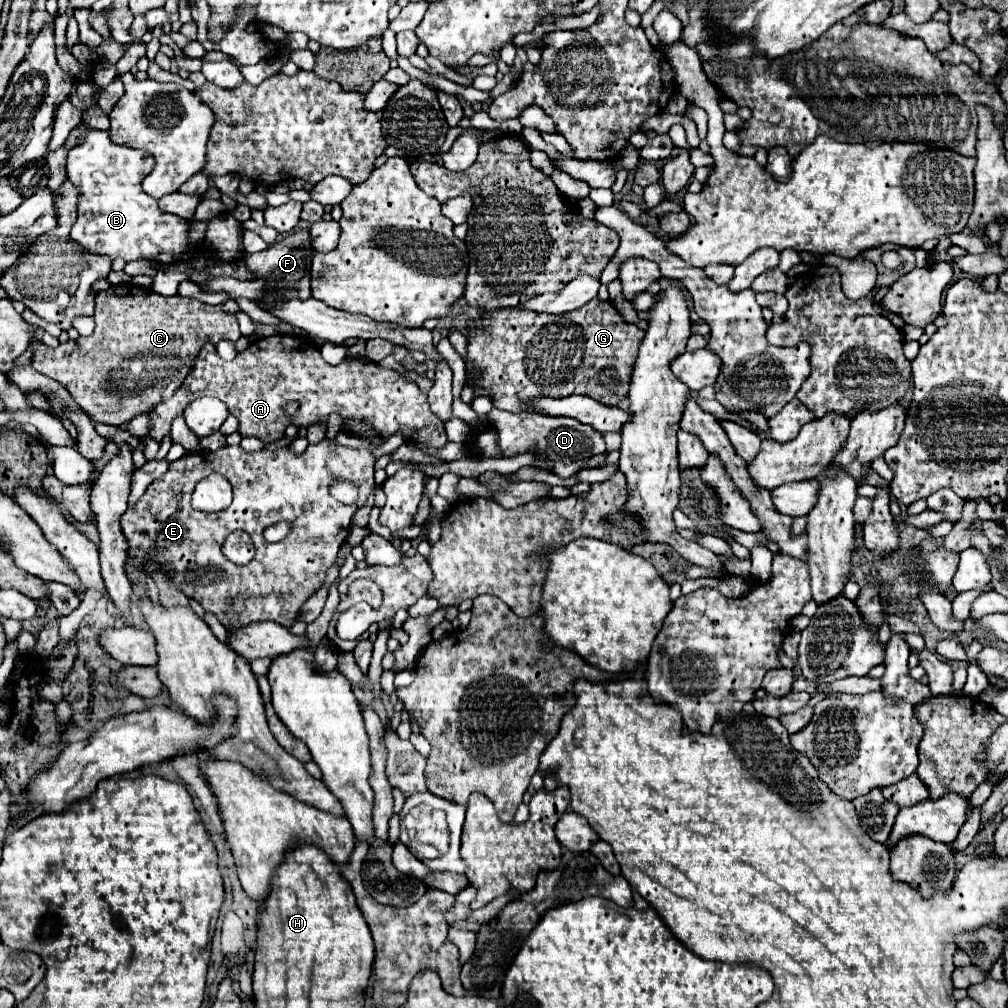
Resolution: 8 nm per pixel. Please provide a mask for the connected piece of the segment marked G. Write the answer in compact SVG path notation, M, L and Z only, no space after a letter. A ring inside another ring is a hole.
M597 297L591 299L589 303L585 303L585 307L579 307L577 311L569 311L565 315L533 315L525 309L497 309L497 311L487 311L487 317L483 319L483 329L471 329L471 341L467 345L467 355L469 359L481 369L481 375L475 379L475 391L477 389L487 389L491 393L491 399L493 399L493 405L499 407L499 409L507 409L511 413L519 413L519 411L525 411L525 409L531 409L529 403L531 399L535 397L569 397L569 395L589 395L605 405L617 405L621 399L627 397L627 389L629 389L629 379L631 379L631 371L633 371L633 359L637 357L637 347L641 343L641 339L645 337L645 331L639 329L637 325L633 323L627 323L623 321L621 313L611 305L611 301L599 301Z

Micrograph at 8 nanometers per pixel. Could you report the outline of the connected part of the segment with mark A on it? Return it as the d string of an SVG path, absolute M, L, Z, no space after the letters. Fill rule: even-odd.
M291 335L255 339L251 347L239 353L233 361L223 361L217 355L215 345L207 343L199 351L193 371L189 371L177 393L149 413L151 437L161 441L171 431L171 421L183 415L187 403L205 395L217 397L227 405L229 413L239 419L241 437L257 437L263 443L281 439L287 425L307 427L315 421L327 423L329 413L339 413L343 419L367 419L383 439L401 431L405 441L427 443L433 447L443 447L447 443L445 427L429 411L427 395L417 383L403 379L397 371L381 369L367 359L349 357L333 367L323 361L313 345ZM291 401L297 401L299 409L293 417L287 417L283 407Z

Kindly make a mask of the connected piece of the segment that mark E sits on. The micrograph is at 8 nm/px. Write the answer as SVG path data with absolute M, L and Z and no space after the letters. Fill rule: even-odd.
M323 439L315 445L309 445L303 453L293 453L291 447L247 453L239 445L233 445L233 447L225 445L215 453L209 453L209 451L207 453L187 453L181 459L173 461L161 479L149 485L149 489L139 499L135 509L125 511L125 515L121 517L121 529L129 541L129 555L141 561L149 557L157 559L157 563L161 563L161 569L173 579L173 583L187 597L199 601L205 611L215 613L219 621L225 625L225 629L239 629L255 621L275 621L289 629L295 623L301 605L323 585L327 569L335 563L337 551L349 535L351 519L355 511L361 505L365 505L371 489L375 487L375 481L373 481L375 461L377 459L371 453L371 449L343 447L335 443L335 439ZM213 473L223 475L231 483L233 503L225 511L203 513L203 511L193 509L191 495L195 491L195 485ZM337 479L349 481L355 487L359 487L359 497L355 503L345 505L329 493L331 483ZM279 521L291 523L291 533L279 543L265 541L263 531L269 525L275 525ZM237 529L249 533L257 549L255 559L245 567L231 563L221 553L227 533L237 531ZM229 599L241 599L241 613L231 611Z

